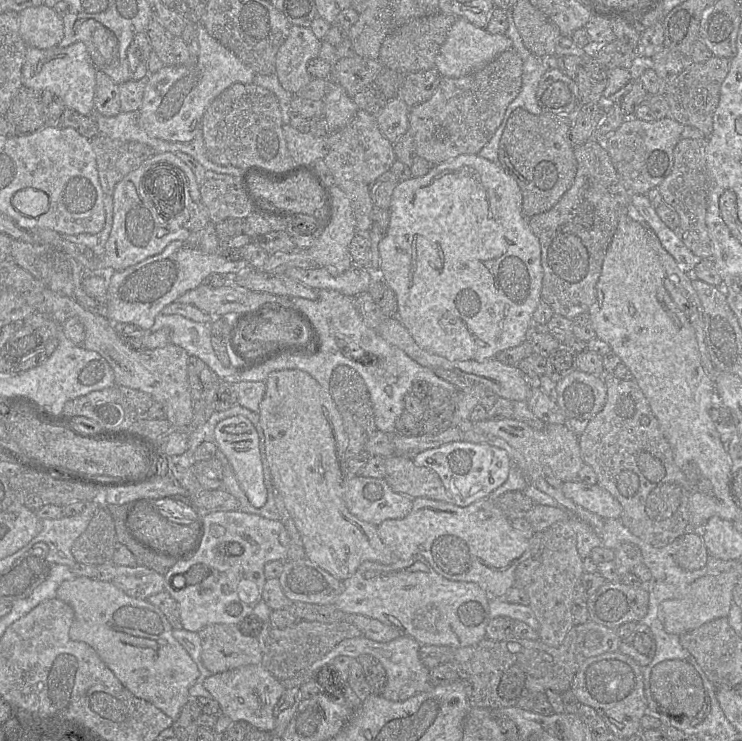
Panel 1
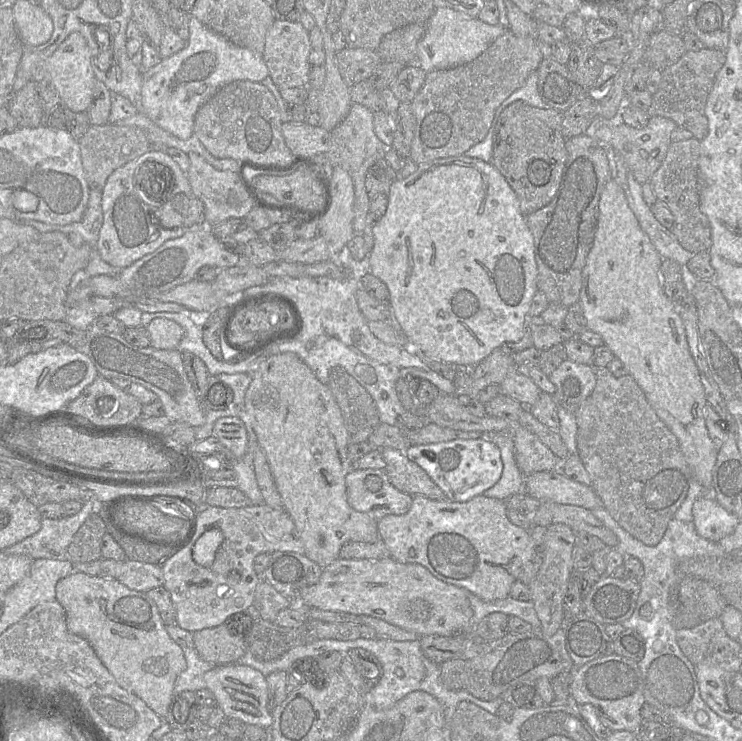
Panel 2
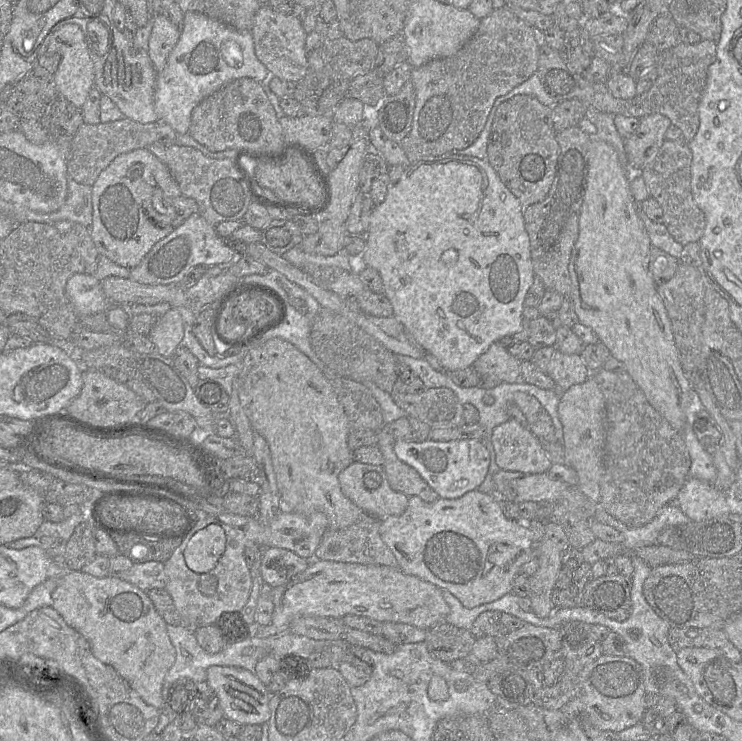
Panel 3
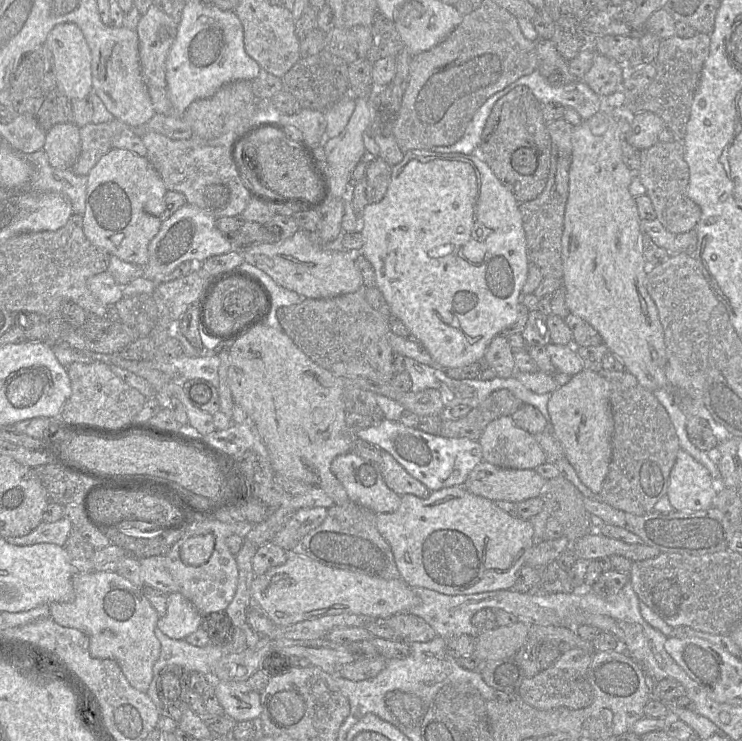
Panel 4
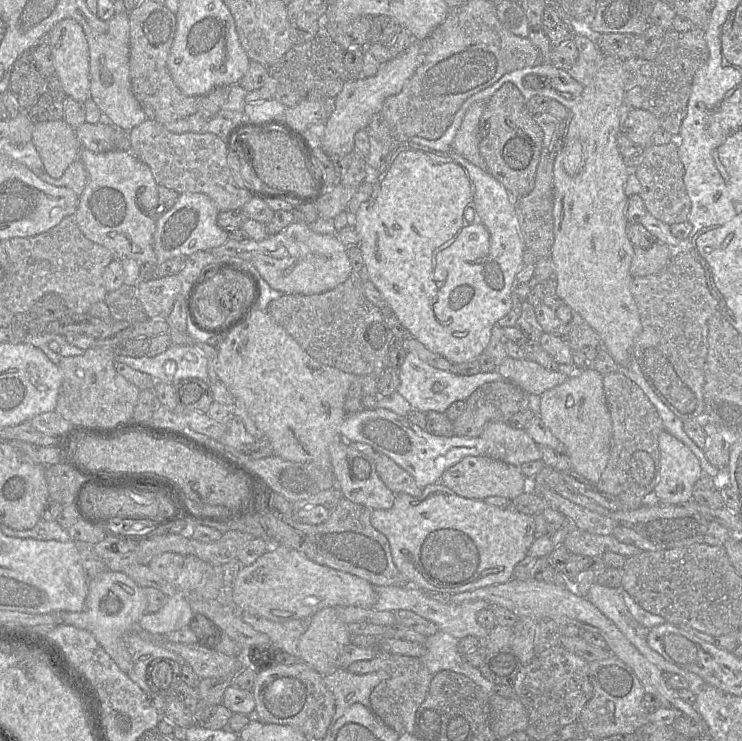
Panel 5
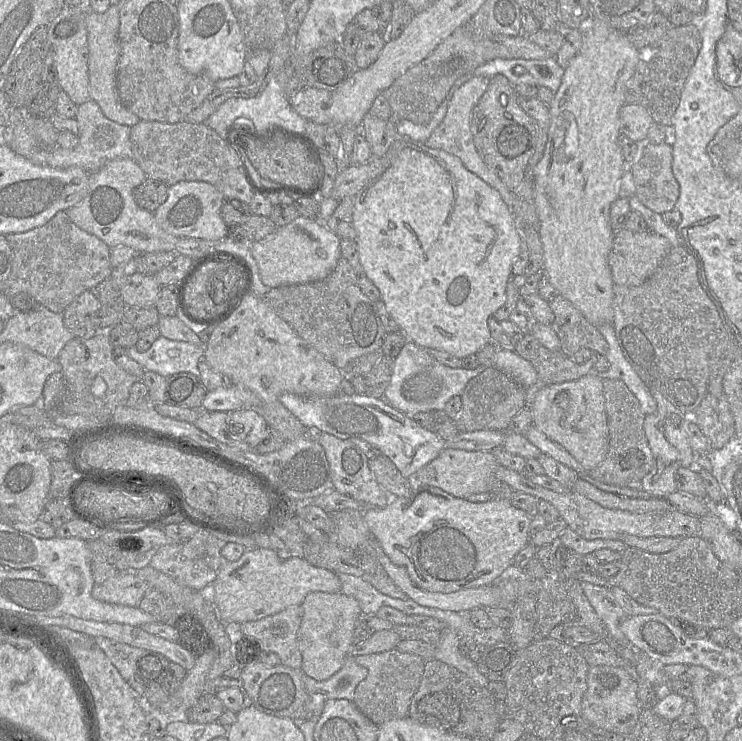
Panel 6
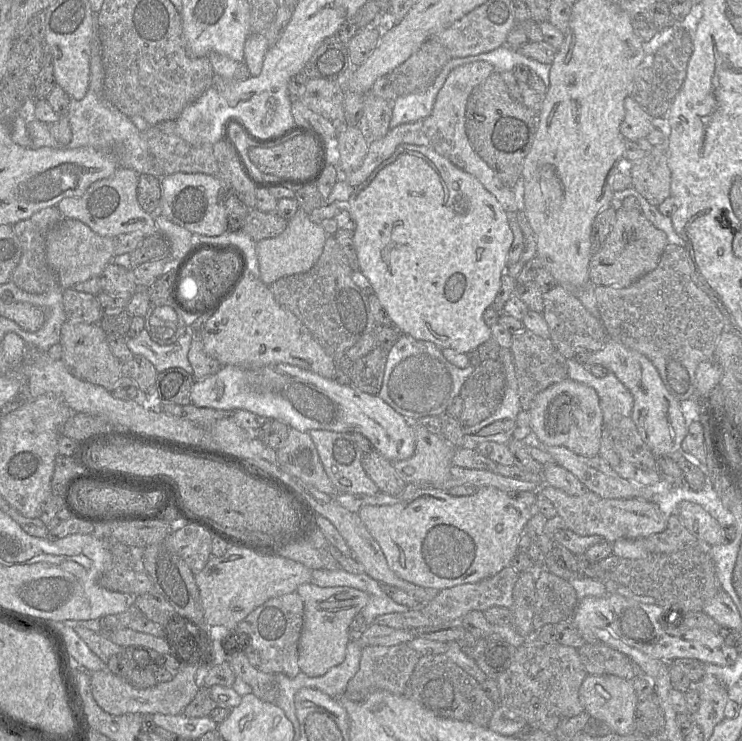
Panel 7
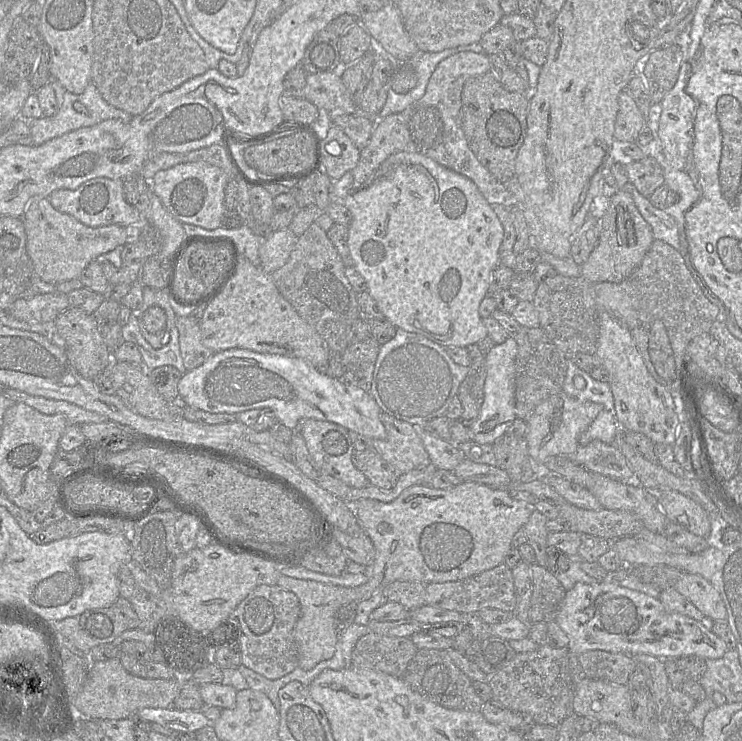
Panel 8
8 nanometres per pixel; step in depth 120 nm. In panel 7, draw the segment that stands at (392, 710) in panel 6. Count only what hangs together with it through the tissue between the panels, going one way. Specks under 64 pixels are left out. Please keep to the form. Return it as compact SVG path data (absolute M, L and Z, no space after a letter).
M406 643L394 646L367 646L362 648L360 666L348 682L344 693L351 701L361 702L376 690L386 690L395 695L404 695L406 684L421 656Z

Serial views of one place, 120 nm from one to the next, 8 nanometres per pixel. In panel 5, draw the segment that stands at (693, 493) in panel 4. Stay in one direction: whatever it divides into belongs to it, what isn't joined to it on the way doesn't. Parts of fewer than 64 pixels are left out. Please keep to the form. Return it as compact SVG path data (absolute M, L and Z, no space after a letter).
M666 430L658 436L660 479L655 495L664 503L678 505L692 499L694 484L703 477L699 459Z

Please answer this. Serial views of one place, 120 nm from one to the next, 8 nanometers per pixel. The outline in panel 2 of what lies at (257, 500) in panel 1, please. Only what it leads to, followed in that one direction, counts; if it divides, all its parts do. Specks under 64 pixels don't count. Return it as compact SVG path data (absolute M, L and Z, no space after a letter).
M238 417L219 418L214 423L212 436L237 458L242 458L248 451L247 430Z

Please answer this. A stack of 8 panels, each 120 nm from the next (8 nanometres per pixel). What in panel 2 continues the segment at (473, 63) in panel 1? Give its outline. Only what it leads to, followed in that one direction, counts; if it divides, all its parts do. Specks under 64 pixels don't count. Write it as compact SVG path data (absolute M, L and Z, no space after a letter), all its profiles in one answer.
M436 8L426 23L423 38L417 45L416 64L428 73L469 63L482 54L505 30L500 24L487 24L477 17L467 17L450 8Z

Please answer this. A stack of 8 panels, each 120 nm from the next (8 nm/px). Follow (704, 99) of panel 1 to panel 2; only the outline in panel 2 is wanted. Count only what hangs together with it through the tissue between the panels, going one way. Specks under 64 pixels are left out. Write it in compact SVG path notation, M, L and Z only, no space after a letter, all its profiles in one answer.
M706 47L698 51L686 51L677 62L661 71L659 88L652 95L652 103L645 112L650 117L662 116L672 119L678 126L689 130L694 138L701 141L708 132L706 102L716 74L724 63L725 51Z

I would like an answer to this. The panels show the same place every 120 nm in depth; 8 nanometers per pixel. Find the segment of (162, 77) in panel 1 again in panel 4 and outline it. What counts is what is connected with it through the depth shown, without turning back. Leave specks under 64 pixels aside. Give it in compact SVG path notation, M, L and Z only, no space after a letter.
M205 2L185 3L182 19L178 24L177 36L166 61L169 97L177 115L182 115L193 101L213 96L230 82L252 81L258 77L260 71L260 65L245 50L243 25L234 11L222 10Z

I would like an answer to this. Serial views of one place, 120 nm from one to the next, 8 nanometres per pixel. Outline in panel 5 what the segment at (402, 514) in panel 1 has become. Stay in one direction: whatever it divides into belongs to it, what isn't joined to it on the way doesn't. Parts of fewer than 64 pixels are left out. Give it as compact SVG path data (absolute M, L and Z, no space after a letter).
M341 438L330 443L328 451L333 467L335 487L339 489L342 497L371 510L386 510L393 506L395 493L379 477L373 459L354 449L346 440Z

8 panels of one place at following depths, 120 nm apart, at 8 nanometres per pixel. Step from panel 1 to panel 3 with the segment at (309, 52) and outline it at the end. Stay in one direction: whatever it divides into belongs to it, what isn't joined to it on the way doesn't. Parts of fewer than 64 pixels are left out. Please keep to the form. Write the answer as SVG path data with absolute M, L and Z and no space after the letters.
M263 4L254 17L251 34L257 58L273 76L294 83L304 78L309 69L305 49L307 33L298 18L276 12L268 4Z

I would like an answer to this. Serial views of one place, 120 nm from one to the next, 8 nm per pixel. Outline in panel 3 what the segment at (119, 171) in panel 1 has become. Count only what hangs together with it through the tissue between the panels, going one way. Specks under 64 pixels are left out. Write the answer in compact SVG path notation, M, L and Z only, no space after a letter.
M124 118L99 124L83 123L71 139L71 150L67 161L68 175L78 183L93 186L99 174L118 155L135 149L147 148L155 143L165 146L172 145L177 135L178 133L162 120L144 124Z

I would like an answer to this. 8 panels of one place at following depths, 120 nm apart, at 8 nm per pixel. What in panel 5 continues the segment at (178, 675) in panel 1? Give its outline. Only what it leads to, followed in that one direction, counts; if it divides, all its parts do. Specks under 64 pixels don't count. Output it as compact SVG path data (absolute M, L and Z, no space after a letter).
M106 570L88 580L88 592L84 608L80 612L51 612L58 613L61 623L87 630L93 634L98 644L112 658L121 671L128 673L132 669L131 655L127 650L125 636L138 630L138 622L143 614L147 612L147 598L143 589L130 579L124 572L113 572Z

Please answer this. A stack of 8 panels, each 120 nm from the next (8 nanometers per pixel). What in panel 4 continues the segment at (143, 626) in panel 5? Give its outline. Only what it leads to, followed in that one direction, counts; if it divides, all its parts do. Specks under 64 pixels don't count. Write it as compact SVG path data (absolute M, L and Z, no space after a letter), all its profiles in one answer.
M180 592L168 594L167 611L160 616L156 627L172 639L185 637L198 630L202 623L202 615L193 604Z

